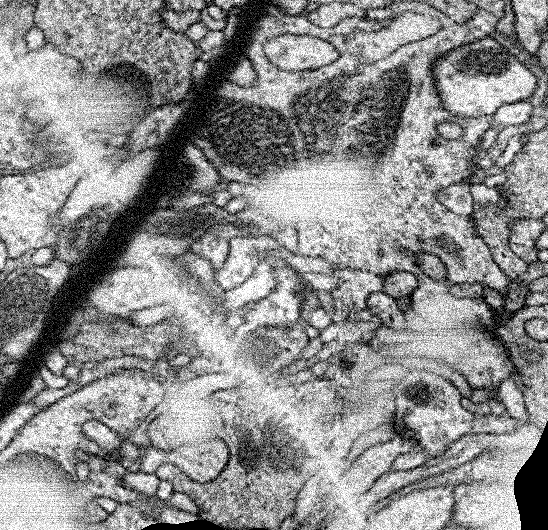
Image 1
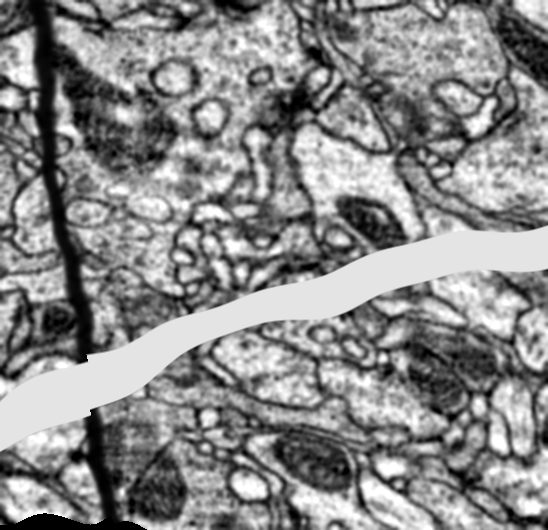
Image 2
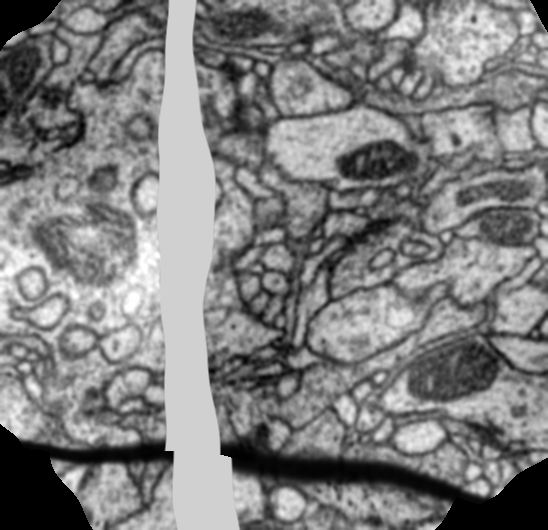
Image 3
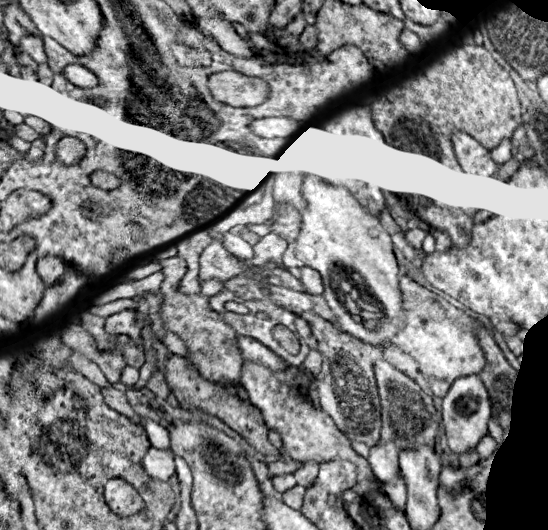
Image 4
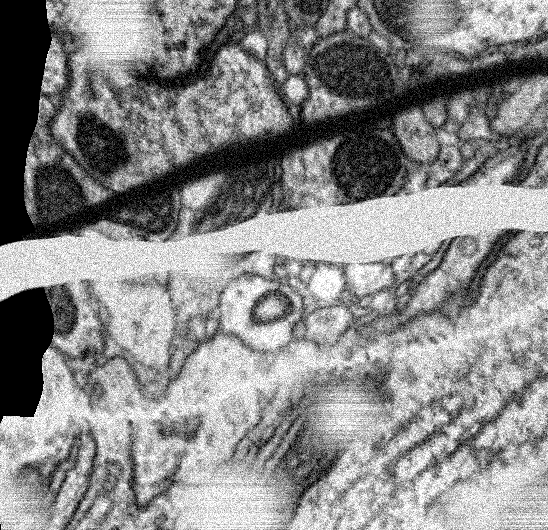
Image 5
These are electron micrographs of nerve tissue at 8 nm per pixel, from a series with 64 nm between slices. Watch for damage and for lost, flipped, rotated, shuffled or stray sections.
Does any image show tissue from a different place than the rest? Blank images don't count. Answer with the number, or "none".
5

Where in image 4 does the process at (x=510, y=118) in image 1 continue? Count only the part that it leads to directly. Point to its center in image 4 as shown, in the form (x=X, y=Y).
(x=17, y=24)

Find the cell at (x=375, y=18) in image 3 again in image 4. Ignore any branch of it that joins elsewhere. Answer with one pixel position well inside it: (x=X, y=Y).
(x=476, y=160)

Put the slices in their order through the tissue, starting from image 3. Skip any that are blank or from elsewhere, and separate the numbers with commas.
3, 2, 4, 1

